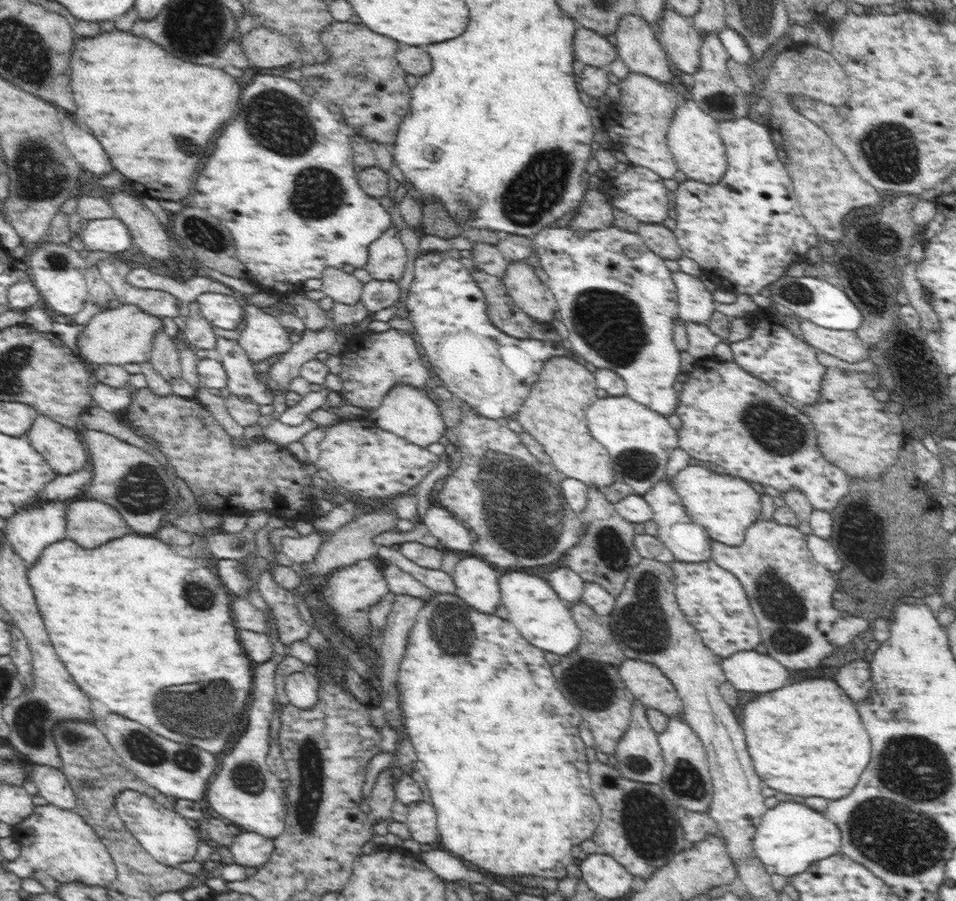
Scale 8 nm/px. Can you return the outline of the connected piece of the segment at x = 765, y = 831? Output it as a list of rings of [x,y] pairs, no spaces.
[[[780,802],[770,808],[761,818],[753,838],[753,851],[757,859],[770,874],[782,874],[790,878],[806,871],[812,864],[840,853],[841,832],[835,822],[828,820],[824,813],[816,812],[798,802]]]

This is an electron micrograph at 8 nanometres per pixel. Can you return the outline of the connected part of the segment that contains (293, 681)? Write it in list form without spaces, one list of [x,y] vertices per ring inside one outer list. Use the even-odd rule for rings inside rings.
[[[295,672],[285,678],[285,691],[290,705],[308,710],[318,702],[319,682],[311,673]]]

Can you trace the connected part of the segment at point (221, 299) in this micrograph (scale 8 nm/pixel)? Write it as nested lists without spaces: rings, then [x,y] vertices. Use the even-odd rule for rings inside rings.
[[[205,292],[197,296],[196,301],[202,315],[212,326],[231,331],[242,321],[244,304],[239,296]]]

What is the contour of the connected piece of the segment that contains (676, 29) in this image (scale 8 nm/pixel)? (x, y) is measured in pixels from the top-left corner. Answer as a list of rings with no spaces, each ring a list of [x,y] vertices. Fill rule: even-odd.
[[[666,8],[654,32],[672,64],[693,76],[700,68],[703,42],[702,36],[691,26],[691,20]]]

